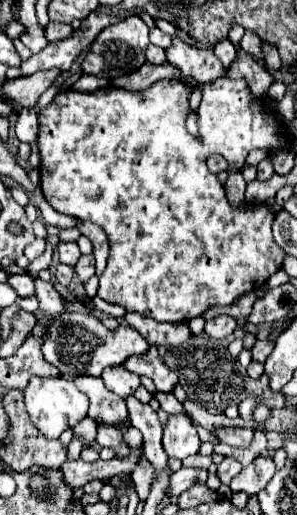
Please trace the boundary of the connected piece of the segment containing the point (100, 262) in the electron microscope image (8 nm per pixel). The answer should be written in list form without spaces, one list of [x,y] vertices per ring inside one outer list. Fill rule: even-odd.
[[[80,221],[76,227],[78,227],[78,231],[80,231],[84,237],[88,237],[88,239],[92,241],[92,245],[94,245],[96,275],[100,277],[102,271],[106,269],[106,259],[108,259],[108,249],[110,249],[108,237],[106,237],[106,233],[102,231],[102,227],[98,227],[98,225],[94,225],[94,223],[88,223],[88,221]]]

